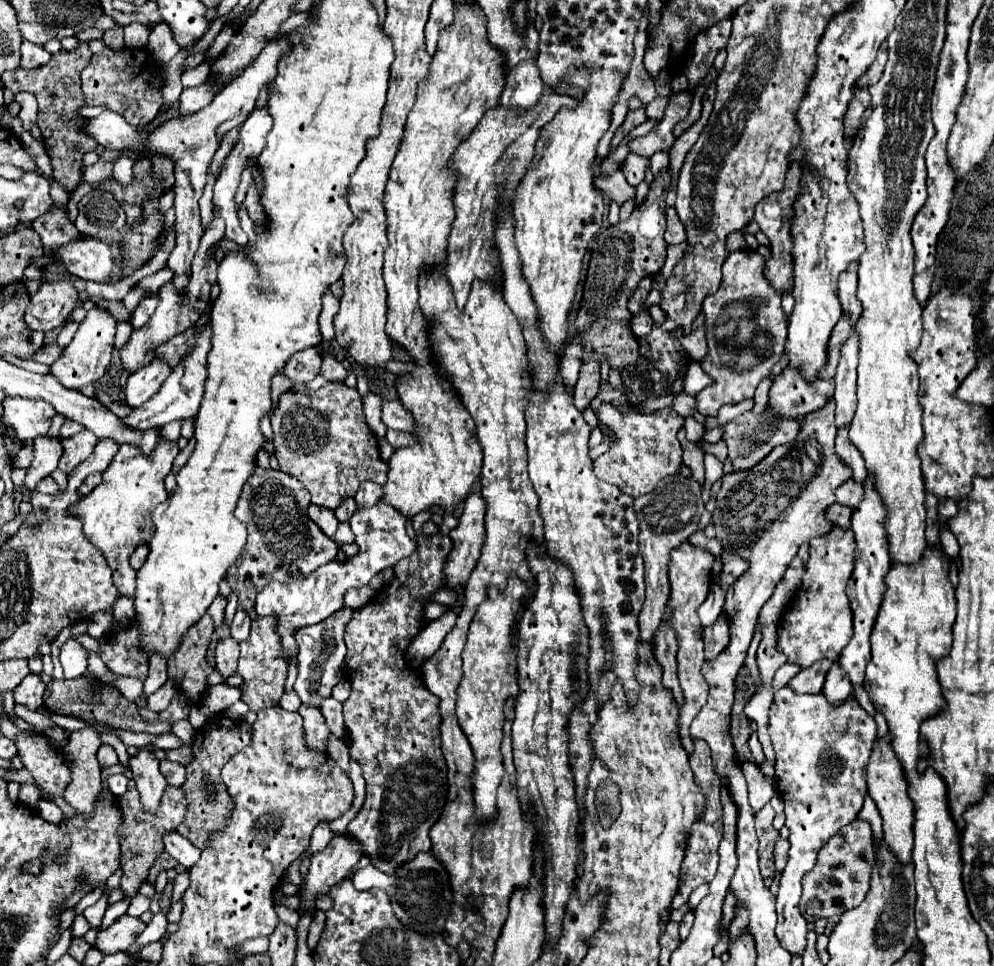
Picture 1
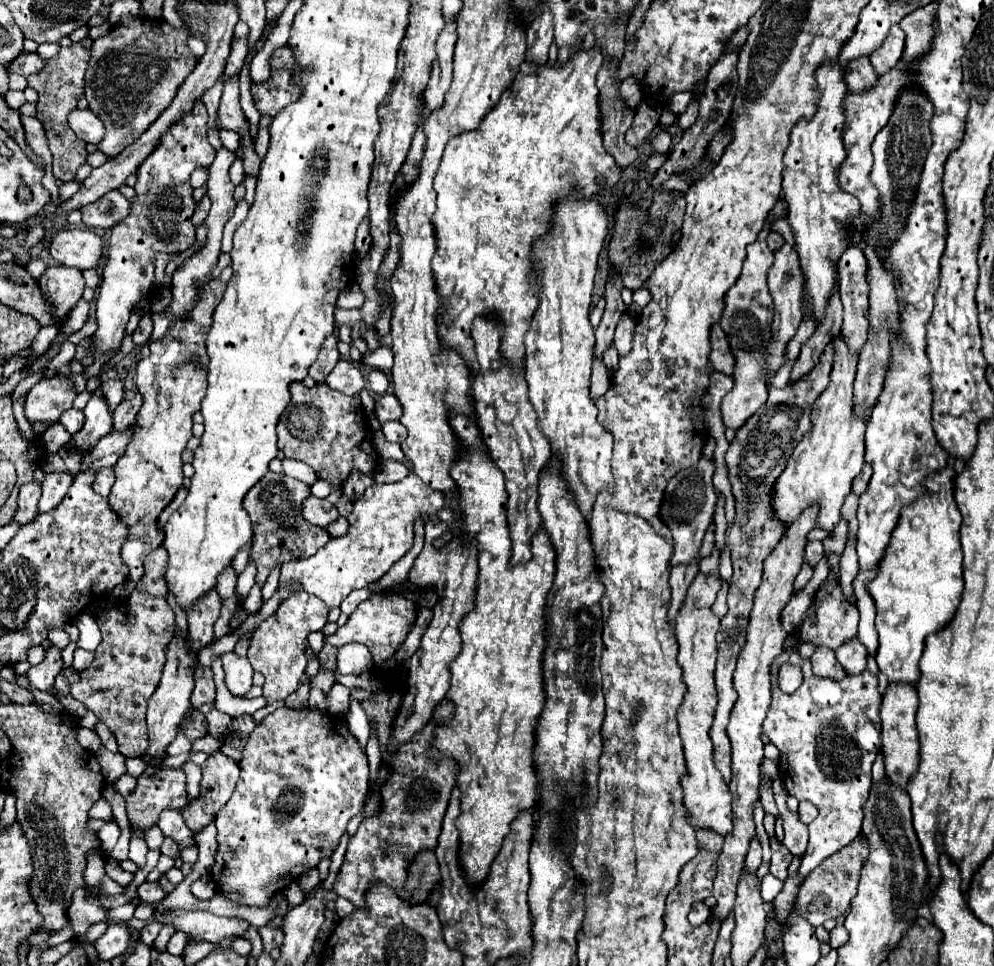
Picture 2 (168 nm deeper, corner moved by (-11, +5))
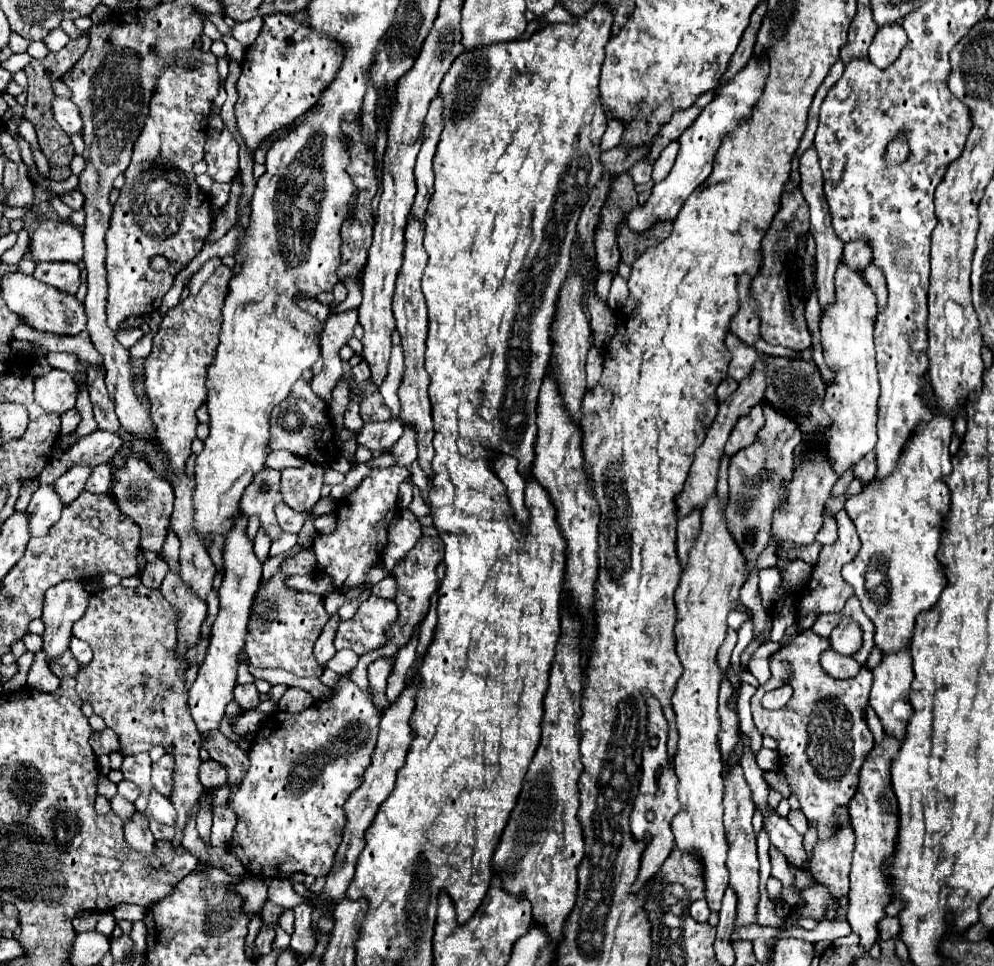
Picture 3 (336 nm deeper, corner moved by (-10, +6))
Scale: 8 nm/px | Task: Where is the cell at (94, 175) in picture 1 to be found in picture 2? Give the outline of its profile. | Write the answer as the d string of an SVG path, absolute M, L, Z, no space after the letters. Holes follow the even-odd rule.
M71 180L64 183L59 188L59 198L61 202L64 202L64 200L68 200L69 198L71 198L76 192L78 192L80 186L81 184L78 183L76 180Z

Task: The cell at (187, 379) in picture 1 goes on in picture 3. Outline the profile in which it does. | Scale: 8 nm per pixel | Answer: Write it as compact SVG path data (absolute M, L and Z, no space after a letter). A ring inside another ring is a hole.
M73 465L65 475L61 475L53 487L55 493L59 495L63 505L69 505L73 499L77 499L85 487L87 477L91 475L91 467L81 467L81 465Z

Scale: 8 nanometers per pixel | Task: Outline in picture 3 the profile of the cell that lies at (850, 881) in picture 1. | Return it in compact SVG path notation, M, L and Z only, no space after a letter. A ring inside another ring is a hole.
M813 885L801 891L801 901L797 905L797 911L805 917L811 917L815 921L823 919L823 909L827 903L837 903L835 897L831 897L831 893L823 887L823 885Z

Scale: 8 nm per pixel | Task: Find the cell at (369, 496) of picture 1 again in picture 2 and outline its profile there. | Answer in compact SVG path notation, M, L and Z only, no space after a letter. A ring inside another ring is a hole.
M382 462L378 466L378 472L374 476L374 480L378 484L386 484L386 482L400 482L408 476L408 468L402 462Z

